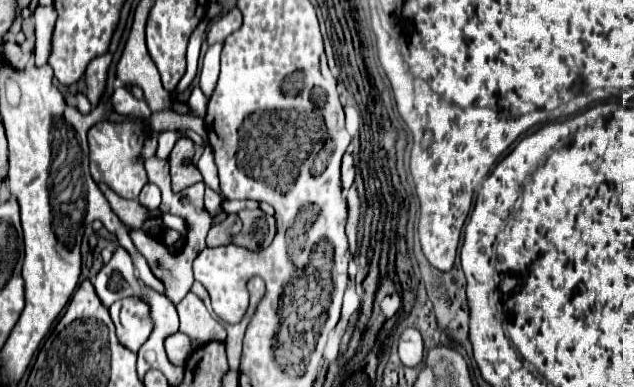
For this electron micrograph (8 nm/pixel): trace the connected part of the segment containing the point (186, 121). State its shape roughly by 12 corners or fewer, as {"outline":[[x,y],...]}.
{"outline":[[170,112],[152,114],[156,132],[190,128],[208,144],[204,120]]}

